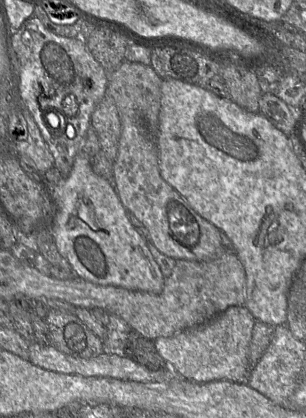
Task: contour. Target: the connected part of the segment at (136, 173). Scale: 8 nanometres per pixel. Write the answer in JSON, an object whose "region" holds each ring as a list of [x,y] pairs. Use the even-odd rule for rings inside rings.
{"region":[[[124,60],[113,72],[108,72],[106,96],[110,96],[119,112],[121,135],[117,157],[113,163],[112,184],[127,212],[143,225],[152,244],[164,255],[175,260],[210,261],[227,251],[220,241],[220,231],[197,214],[186,200],[160,175],[158,167],[158,116],[162,78],[151,65]]]}

